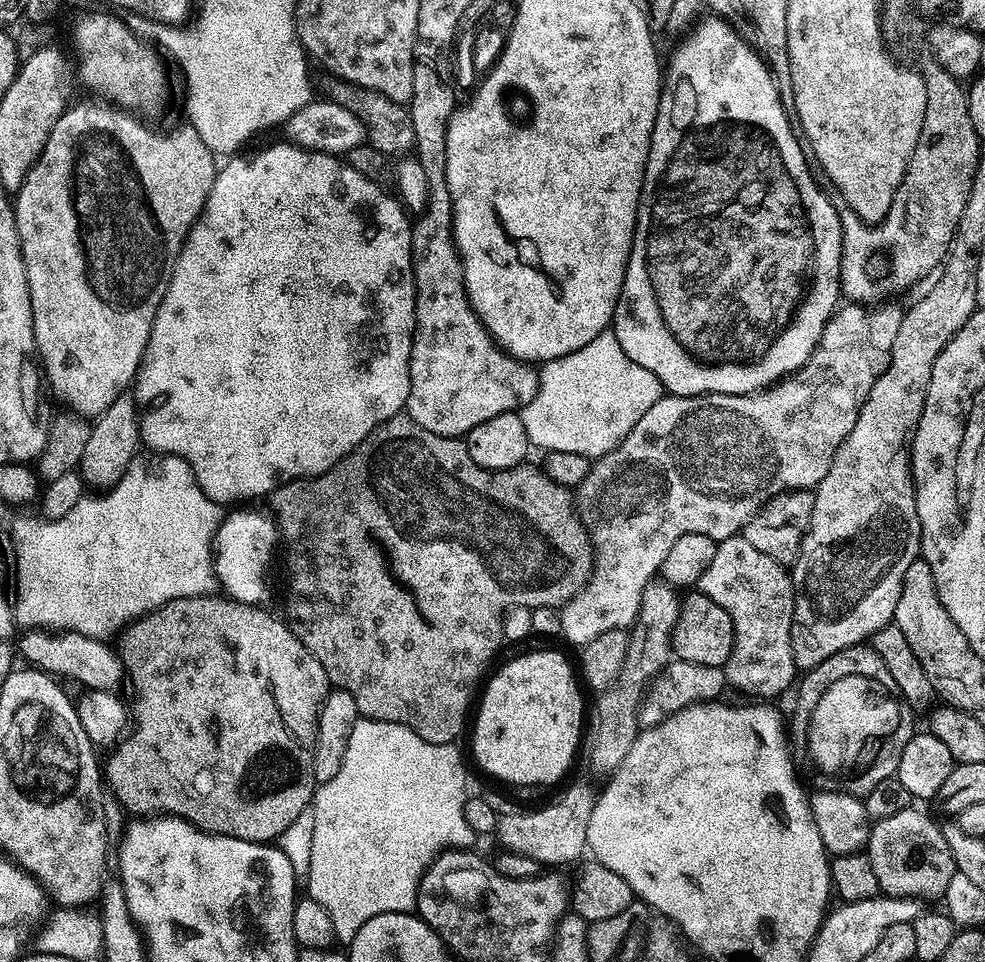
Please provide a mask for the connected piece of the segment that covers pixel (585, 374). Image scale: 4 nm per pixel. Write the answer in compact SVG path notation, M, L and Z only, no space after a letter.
M611 330L598 334L594 342L586 342L582 350L574 350L562 358L547 361L539 369L540 385L534 398L524 408L519 409L522 422L526 426L529 445L536 444L548 452L570 450L570 454L582 454L589 458L599 458L612 452L638 426L638 418L654 406L662 395L660 379L650 370L638 366L618 346L618 338Z

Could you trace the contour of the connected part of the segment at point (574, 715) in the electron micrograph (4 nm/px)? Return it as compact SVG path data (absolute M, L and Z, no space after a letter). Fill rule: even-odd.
M528 652L493 674L492 681L483 685L482 695L474 712L476 725L473 728L471 725L470 728L472 752L482 771L489 772L494 779L505 780L508 784L556 784L567 774L580 740L582 744L580 727L584 724L581 685L574 668L573 672L567 658L560 652Z

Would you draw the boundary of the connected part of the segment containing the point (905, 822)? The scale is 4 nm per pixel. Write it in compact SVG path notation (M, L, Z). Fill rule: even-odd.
M913 806L893 817L875 821L869 829L866 855L874 867L881 891L900 899L941 899L957 871L943 827Z

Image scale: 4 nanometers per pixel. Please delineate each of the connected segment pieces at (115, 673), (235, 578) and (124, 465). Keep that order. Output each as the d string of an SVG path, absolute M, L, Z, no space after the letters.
M33 630L25 631L20 640L20 648L18 644L18 652L25 656L27 663L31 667L51 674L53 677L61 678L60 676L69 676L72 680L77 680L80 684L85 684L85 689L93 692L113 692L117 691L120 684L120 679L125 679L126 671L124 662L120 659L117 649L111 648L111 643L103 640L94 640L90 636L83 636L77 632L60 632L53 634L48 630Z
M240 510L229 511L232 513L230 513L229 516L227 513L227 515L223 517L221 526L219 530L216 532L216 538L214 541L214 563L216 566L216 575L218 577L219 583L222 585L223 591L227 593L227 595L231 597L231 599L244 600L245 602L247 602L247 604L260 604L261 601L263 601L262 598L264 596L264 571L267 570L268 563L270 563L272 560L272 547L274 547L275 544L277 547L278 529L275 523L273 523L273 521L269 519L267 515L265 515L266 517L264 517L264 516L259 516L259 514L256 512L236 512L236 511L240 511Z
M131 395L119 396L101 416L95 417L92 424L86 451L82 454L82 462L78 469L83 483L92 490L112 488L137 459L136 447L139 449L141 444L138 405Z

